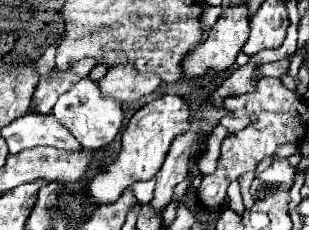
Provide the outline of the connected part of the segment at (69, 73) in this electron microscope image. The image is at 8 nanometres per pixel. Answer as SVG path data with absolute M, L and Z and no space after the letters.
M56 44L48 46L48 50L36 62L36 72L40 76L40 82L36 86L36 94L32 100L32 112L48 114L54 108L56 100L64 92L68 92L78 80L86 78L90 70L96 66L94 58L84 58L72 62L64 72L54 72L54 56L56 56Z

